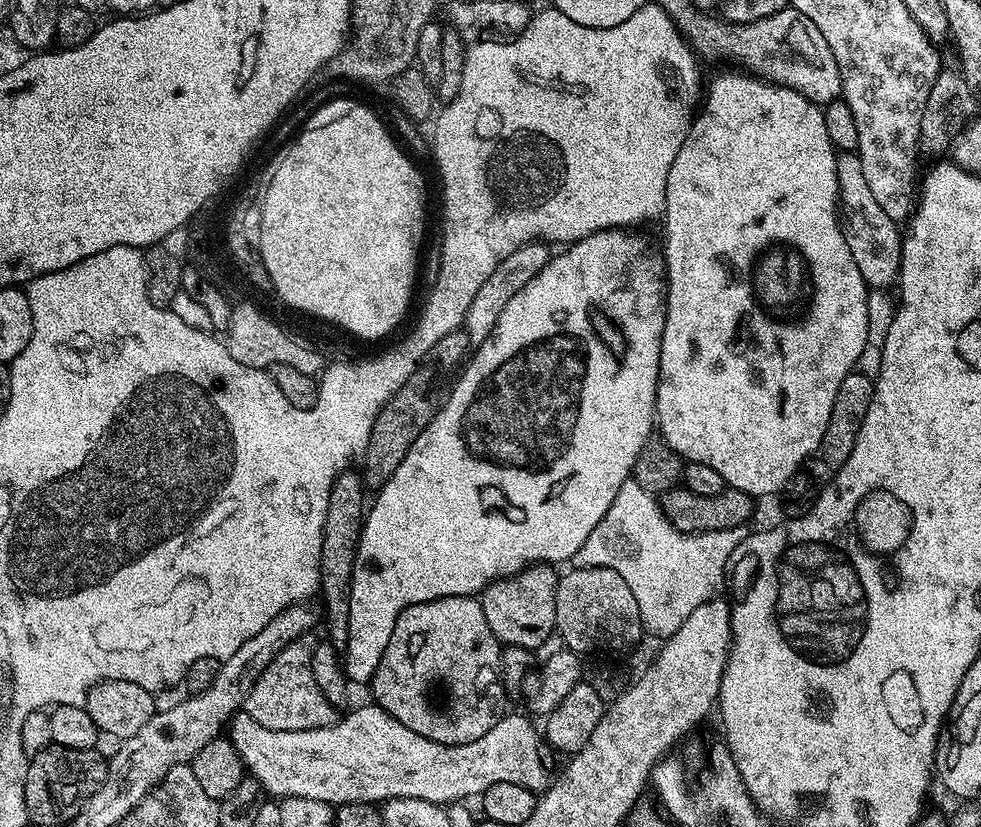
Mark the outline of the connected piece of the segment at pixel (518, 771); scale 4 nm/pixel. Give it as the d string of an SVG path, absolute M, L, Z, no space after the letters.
M368 702L365 708L345 711L335 722L321 728L306 730L270 730L262 722L254 722L250 714L243 710L236 713L230 721L230 739L234 750L240 755L247 775L260 785L269 797L314 798L323 804L339 806L342 804L379 805L398 798L418 798L426 802L449 805L467 801L467 796L479 798L484 791L498 782L516 784L530 792L543 793L550 783L548 768L540 757L542 736L524 716L504 716L474 742L465 744L439 744L433 740L414 734L402 722L395 720L389 712L383 712L375 703Z

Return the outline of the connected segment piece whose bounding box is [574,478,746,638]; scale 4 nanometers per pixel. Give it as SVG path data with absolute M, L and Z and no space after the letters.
M629 478L622 482L618 494L614 494L614 502L610 502L610 510L606 510L606 518L590 530L590 538L582 542L578 554L574 557L578 568L609 568L614 574L622 574L622 582L630 586L630 594L638 602L638 614L644 624L647 635L667 638L702 606L702 602L710 602L721 595L720 587L725 587L726 577L730 572L732 555L746 535L744 528L730 530L710 530L709 532L683 532L678 530L666 518L660 509L659 499L653 493L642 490L638 482Z

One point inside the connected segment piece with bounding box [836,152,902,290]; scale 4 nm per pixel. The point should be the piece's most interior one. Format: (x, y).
(872, 236)

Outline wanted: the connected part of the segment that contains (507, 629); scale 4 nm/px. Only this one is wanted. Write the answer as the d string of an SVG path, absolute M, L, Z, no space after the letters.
M531 564L512 576L489 584L478 599L486 623L504 646L535 650L556 631L556 582L558 572L550 564Z

